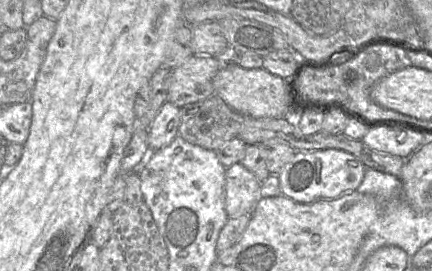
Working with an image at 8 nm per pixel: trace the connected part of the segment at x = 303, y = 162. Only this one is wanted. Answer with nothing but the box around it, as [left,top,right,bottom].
[278,149,367,204]

